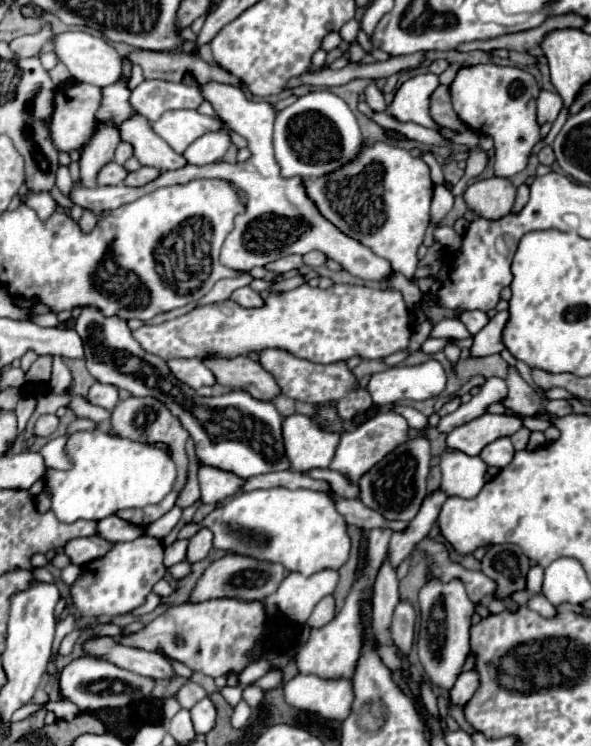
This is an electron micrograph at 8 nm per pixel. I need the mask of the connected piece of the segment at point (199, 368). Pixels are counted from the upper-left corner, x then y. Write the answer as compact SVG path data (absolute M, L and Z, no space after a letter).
M176 358L176 360L170 360L168 366L180 382L188 384L194 390L198 390L202 386L216 384L212 370L198 358Z

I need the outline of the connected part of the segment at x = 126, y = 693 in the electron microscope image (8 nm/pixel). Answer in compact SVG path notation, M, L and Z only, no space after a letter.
M80 656L72 660L68 666L62 668L60 680L58 680L60 696L76 704L82 712L96 712L100 708L120 708L132 702L146 700L152 696L154 686L156 686L154 678L142 678L140 674L130 674L130 670L122 670L112 662L90 658L90 656Z

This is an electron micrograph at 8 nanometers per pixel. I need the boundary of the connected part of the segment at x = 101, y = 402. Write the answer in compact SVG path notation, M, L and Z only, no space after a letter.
M96 382L96 384L88 390L86 400L88 400L90 404L94 404L94 406L112 410L112 408L118 404L118 388L116 388L116 386L108 386L108 384Z

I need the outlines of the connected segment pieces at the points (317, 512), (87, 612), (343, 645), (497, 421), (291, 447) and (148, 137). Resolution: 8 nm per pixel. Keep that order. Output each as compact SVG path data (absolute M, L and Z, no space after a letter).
M304 488L238 492L226 502L218 504L202 522L186 524L180 530L178 539L192 538L202 526L212 530L214 548L230 550L258 560L280 562L288 572L302 572L306 576L324 568L338 570L348 560L350 552L346 522L338 514L332 498L324 492Z
M140 536L130 542L116 542L112 550L98 560L92 560L82 566L80 578L72 584L72 604L80 610L82 616L100 616L110 614L118 616L130 612L132 608L144 604L146 596L152 592L152 586L164 578L166 566L162 564L164 544L154 536Z
M374 528L368 530L368 566L364 570L364 576L360 580L354 582L352 592L346 598L344 608L340 610L340 614L326 624L324 628L314 628L310 632L310 638L304 642L302 650L296 654L296 662L298 662L298 670L302 674L316 674L322 678L352 678L354 670L356 670L356 662L360 656L360 646L362 646L362 634L364 634L364 626L362 626L362 612L366 612L368 616L372 614L370 604L366 604L364 600L372 598L372 586L374 586L374 576L382 564L382 560L386 558L388 552L388 544L390 544L390 536L392 530L382 530L382 528Z
M482 414L482 418L474 418L474 422L466 422L454 428L448 434L448 446L456 448L464 454L476 456L482 448L502 436L512 436L522 428L522 418L512 414Z
M292 414L284 418L282 432L286 456L292 470L308 472L312 468L330 466L340 434L330 434L330 430L322 430L318 422L304 414Z
M132 114L124 122L116 124L120 140L130 142L134 148L134 156L142 166L152 166L158 170L176 170L186 166L186 160L182 154L176 154L150 126L148 118L142 118L142 114Z

